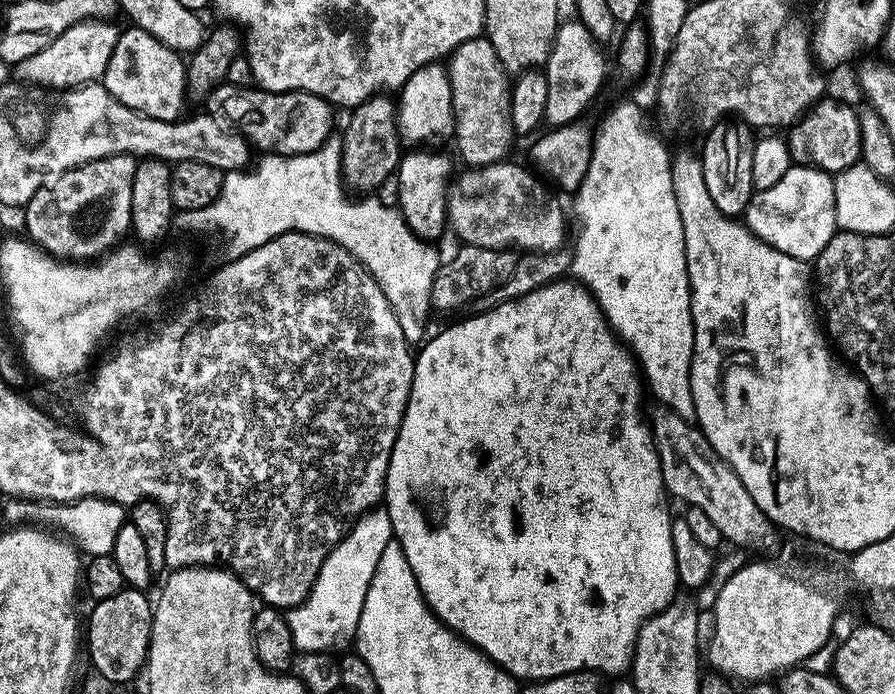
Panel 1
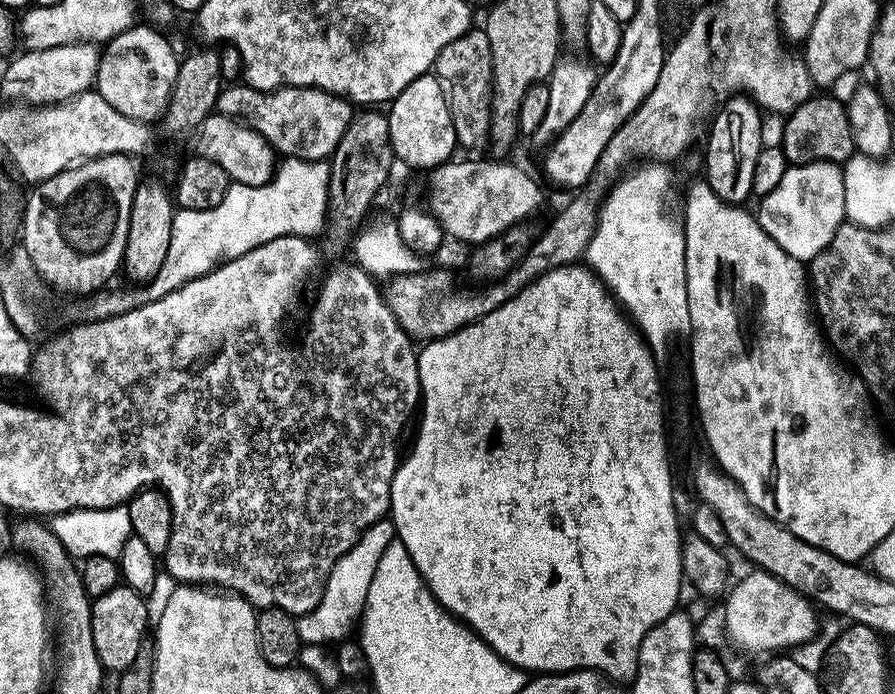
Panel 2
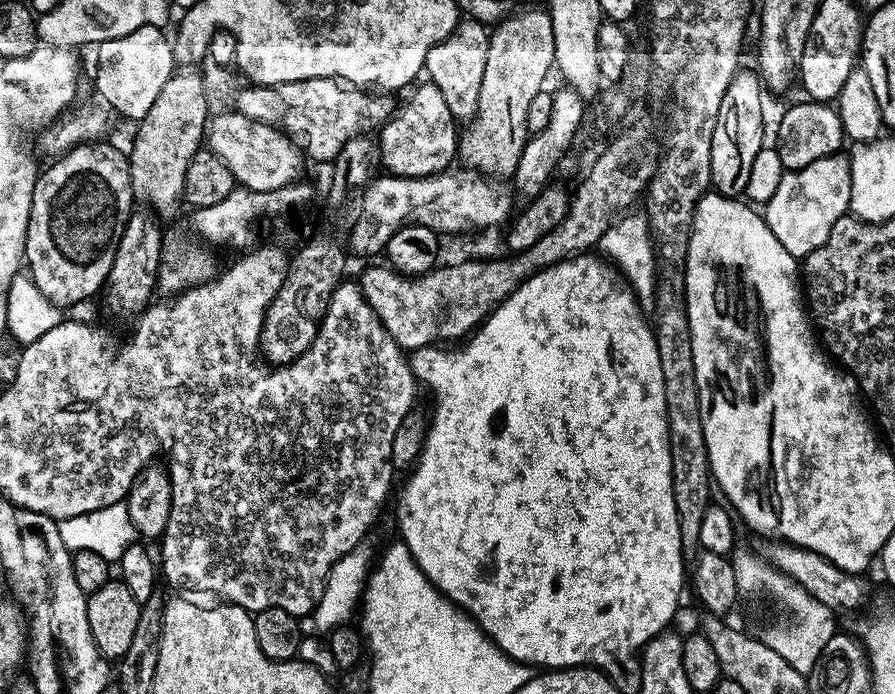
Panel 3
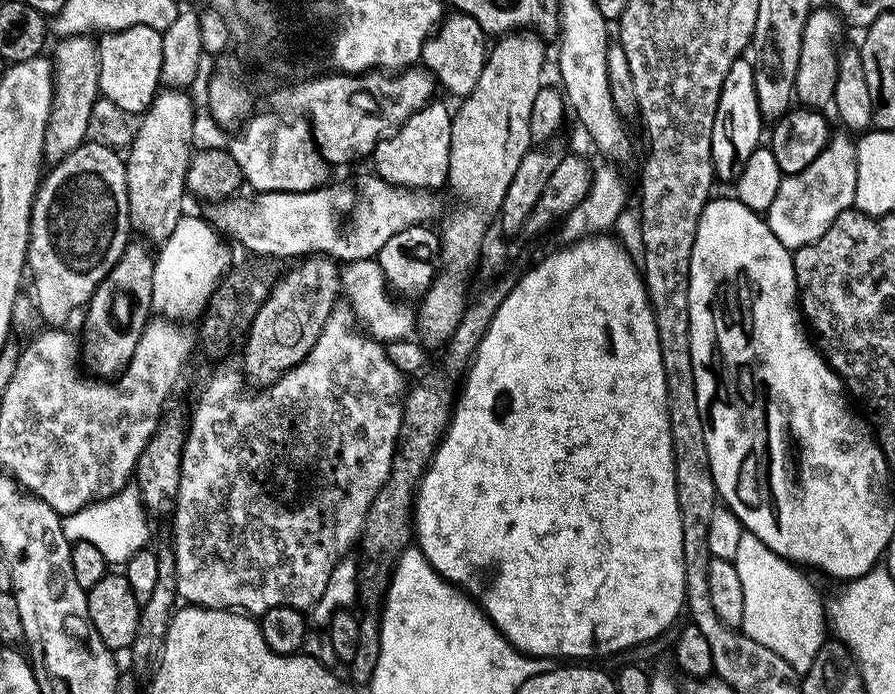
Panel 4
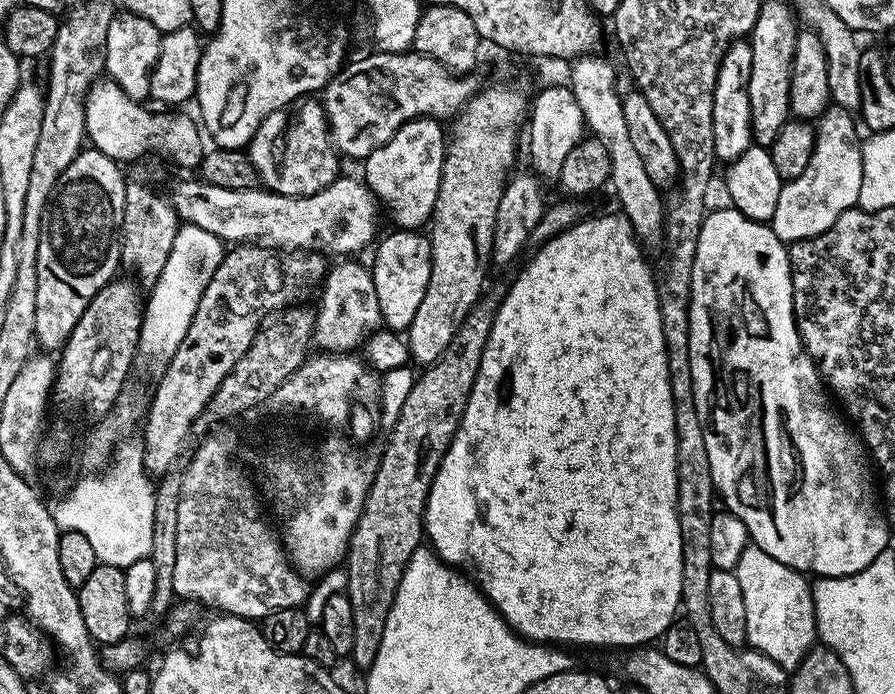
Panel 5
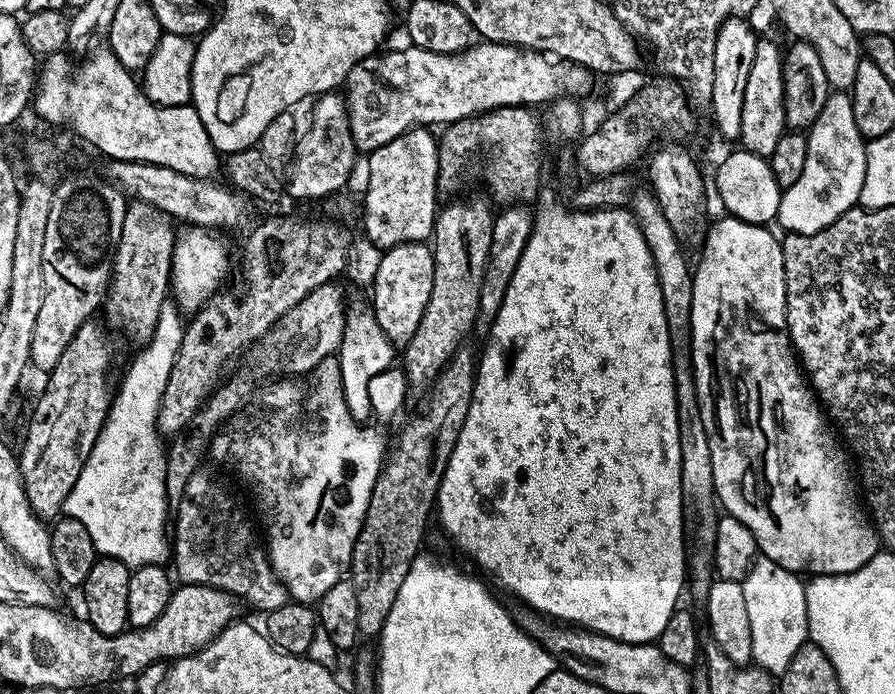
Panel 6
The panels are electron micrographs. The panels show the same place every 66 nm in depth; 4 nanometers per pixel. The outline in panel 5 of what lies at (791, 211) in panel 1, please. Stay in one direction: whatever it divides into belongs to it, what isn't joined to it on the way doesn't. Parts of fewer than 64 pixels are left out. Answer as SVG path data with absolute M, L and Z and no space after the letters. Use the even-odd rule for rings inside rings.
M830 106L819 117L814 154L798 178L787 181L778 194L778 206L770 221L773 234L785 242L820 236L846 210L857 207L862 190L862 136L856 133L858 120L844 108Z

